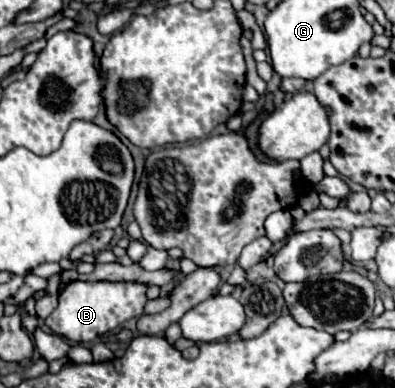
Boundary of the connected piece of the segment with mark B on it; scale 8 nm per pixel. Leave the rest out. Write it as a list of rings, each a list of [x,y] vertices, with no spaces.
[[[72,281],[64,287],[58,299],[58,307],[50,317],[46,317],[46,325],[56,333],[74,343],[90,343],[100,335],[114,331],[118,325],[132,317],[140,317],[144,313],[146,303],[146,285],[144,283],[110,283],[110,281]]]

